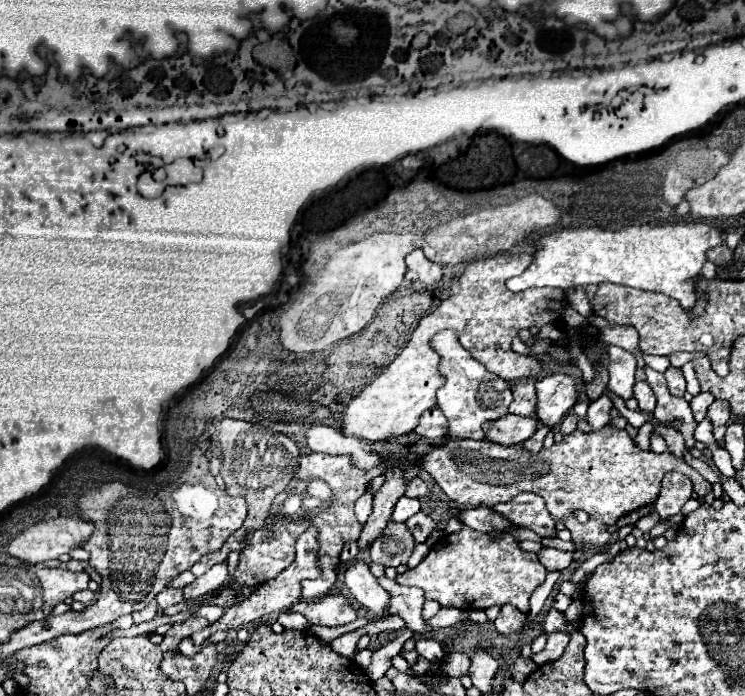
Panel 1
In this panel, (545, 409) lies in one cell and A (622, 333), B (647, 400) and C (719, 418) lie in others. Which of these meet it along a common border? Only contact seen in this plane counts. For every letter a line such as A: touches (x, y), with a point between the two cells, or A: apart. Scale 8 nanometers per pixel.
A: apart
B: apart
C: apart

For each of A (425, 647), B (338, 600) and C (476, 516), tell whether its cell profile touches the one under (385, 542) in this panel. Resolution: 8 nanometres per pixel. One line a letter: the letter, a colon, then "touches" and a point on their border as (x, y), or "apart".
A: apart
B: apart
C: apart

